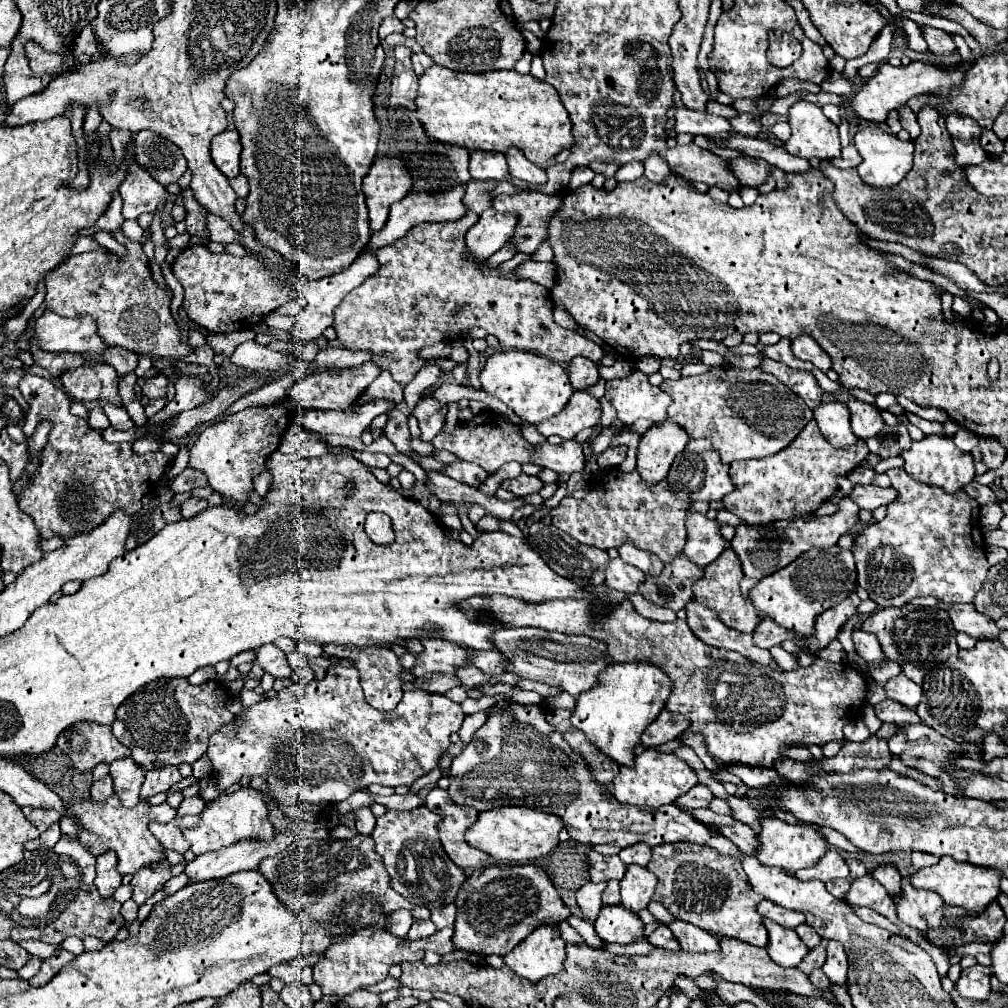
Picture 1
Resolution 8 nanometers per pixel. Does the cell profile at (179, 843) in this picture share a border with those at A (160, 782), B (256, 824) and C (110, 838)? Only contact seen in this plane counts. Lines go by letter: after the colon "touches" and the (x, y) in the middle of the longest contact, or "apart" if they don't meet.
A: apart
B: touches (189, 827)
C: touches (153, 834)

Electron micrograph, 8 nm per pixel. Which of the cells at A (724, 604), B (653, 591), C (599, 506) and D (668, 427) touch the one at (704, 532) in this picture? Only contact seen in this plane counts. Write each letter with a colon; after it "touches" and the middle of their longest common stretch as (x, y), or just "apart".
A: touches (717, 557)
B: touches (691, 561)
C: touches (686, 533)
D: apart

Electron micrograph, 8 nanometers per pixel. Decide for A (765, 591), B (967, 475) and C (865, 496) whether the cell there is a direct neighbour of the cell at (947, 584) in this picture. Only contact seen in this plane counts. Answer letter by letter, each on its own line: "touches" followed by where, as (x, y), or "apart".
A: touches (855, 564)
B: touches (929, 483)
C: touches (895, 495)

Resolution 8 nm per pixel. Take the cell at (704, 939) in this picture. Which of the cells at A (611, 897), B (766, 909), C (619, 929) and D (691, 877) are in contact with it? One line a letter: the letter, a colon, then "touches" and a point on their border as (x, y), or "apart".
A: apart
B: apart
C: apart
D: touches (695, 926)

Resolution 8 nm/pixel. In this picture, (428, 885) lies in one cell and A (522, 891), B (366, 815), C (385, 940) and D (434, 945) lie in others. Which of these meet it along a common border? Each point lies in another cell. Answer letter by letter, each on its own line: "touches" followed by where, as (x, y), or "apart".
A: touches (458, 890)
B: touches (374, 827)
C: apart
D: apart

